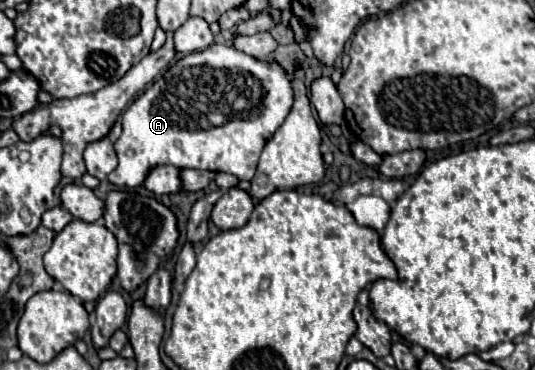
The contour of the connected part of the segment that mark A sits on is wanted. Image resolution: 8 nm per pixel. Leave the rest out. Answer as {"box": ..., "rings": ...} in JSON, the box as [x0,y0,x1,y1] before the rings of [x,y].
{"box":[108,44,292,188],"rings":[[[226,44],[182,56],[122,114],[124,132],[114,142],[118,166],[108,180],[134,188],[158,164],[228,172],[250,180],[266,140],[282,126],[292,102],[292,84],[276,62],[256,60]]]}

